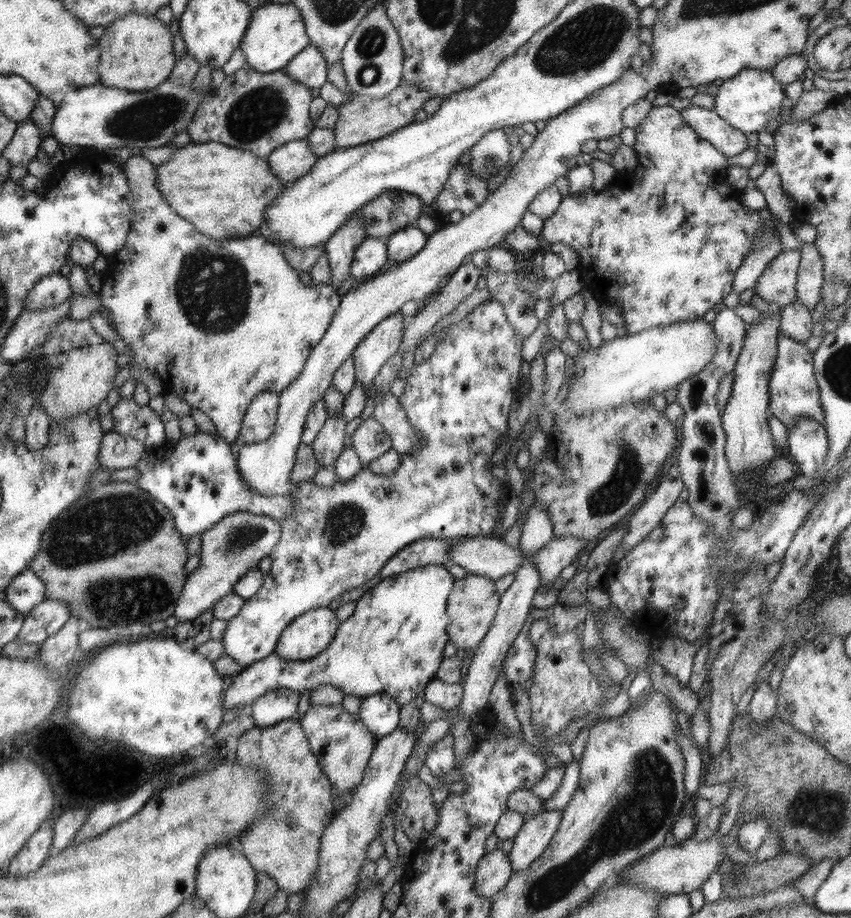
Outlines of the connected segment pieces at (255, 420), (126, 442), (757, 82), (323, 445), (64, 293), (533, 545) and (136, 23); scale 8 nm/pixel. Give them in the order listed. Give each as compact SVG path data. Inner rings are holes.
M261 392L257 395L241 424L238 441L241 444L264 442L274 432L278 407L278 393Z
M110 431L101 440L99 464L102 470L110 471L134 468L146 452L150 450L139 440Z
M744 70L737 76L725 80L719 87L714 98L716 104L713 112L745 135L751 132L758 133L765 130L770 120L781 120L779 113L786 96L784 85L780 85L780 82L772 77L772 71Z
M342 413L328 417L312 442L311 447L321 464L321 468L332 467L345 449L346 424L347 420Z
M57 273L56 276L46 276L37 282L29 297L25 300L25 310L40 312L41 310L56 307L73 296L68 277Z
M532 504L526 516L526 522L522 526L522 536L520 536L520 551L530 554L546 547L548 542L554 537L553 524L550 516L546 512L544 505Z
M128 14L106 27L104 35L97 40L101 49L101 76L100 85L120 89L122 91L136 92L138 94L161 87L172 74L177 65L173 50L173 34L169 25L163 24L156 16L144 14Z

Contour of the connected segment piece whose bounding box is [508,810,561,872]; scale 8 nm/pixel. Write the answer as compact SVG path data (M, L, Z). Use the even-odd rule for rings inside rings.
M559 810L542 811L526 817L508 854L514 872L526 870L544 854L560 824Z

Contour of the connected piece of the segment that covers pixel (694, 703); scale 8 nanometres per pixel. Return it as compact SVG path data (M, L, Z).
M654 663L650 666L651 683L653 688L664 693L672 704L676 705L680 711L684 711L688 716L700 705L701 699L694 693L688 683L683 684L675 676L669 675L661 664Z

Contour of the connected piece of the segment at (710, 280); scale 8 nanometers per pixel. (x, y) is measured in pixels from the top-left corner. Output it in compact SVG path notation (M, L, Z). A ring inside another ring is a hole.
M672 106L653 107L652 111L644 119L644 122L635 128L636 140L633 148L638 155L638 165L633 170L618 172L614 180L603 188L595 190L590 187L587 191L575 195L566 195L558 210L545 219L540 237L544 246L551 245L554 242L562 242L566 246L572 246L579 256L578 270L581 273L581 279L590 292L598 301L612 302L616 308L620 309L620 314L625 318L625 328L628 332L636 334L637 332L648 330L654 327L668 326L676 322L686 322L687 320L698 320L702 318L714 306L722 303L723 298L733 291L733 280L735 272L741 266L749 250L753 248L755 236L763 226L775 228L772 214L768 206L762 209L749 209L741 203L741 197L734 197L736 191L727 181L728 157L720 152L713 144L700 138L684 122L682 115Z

